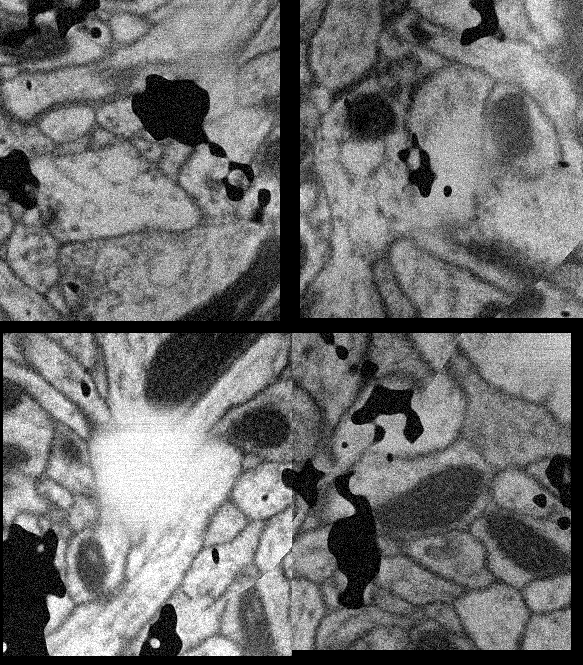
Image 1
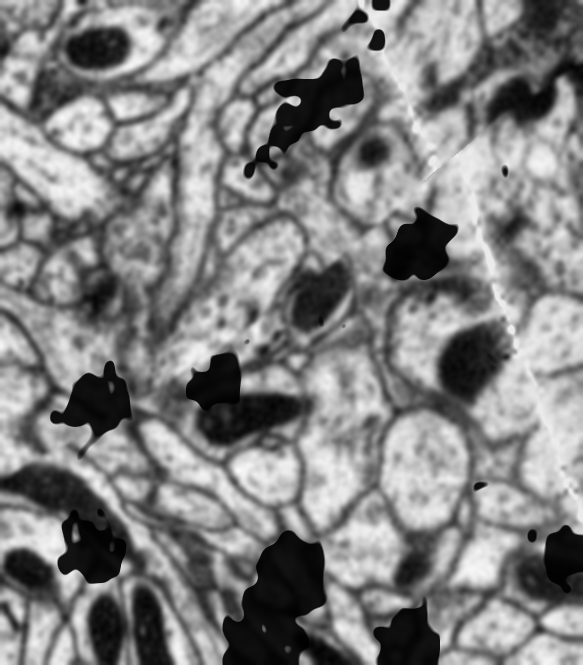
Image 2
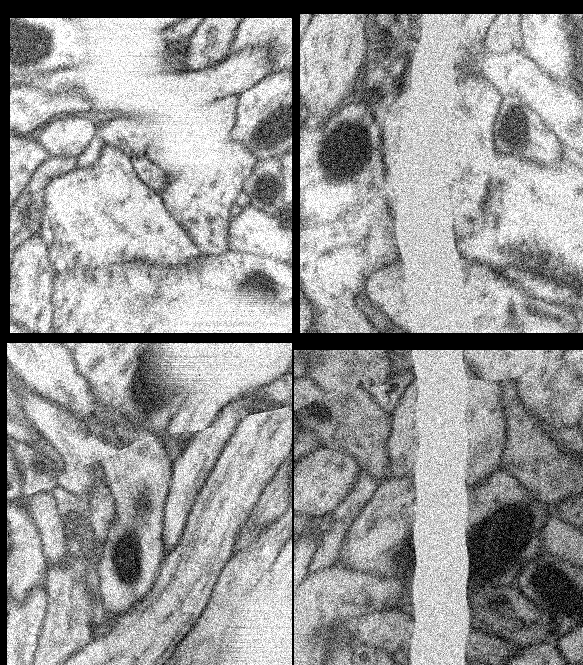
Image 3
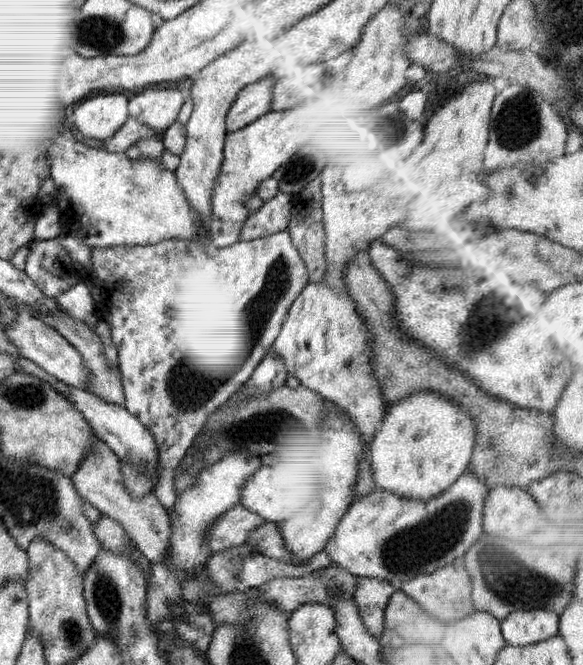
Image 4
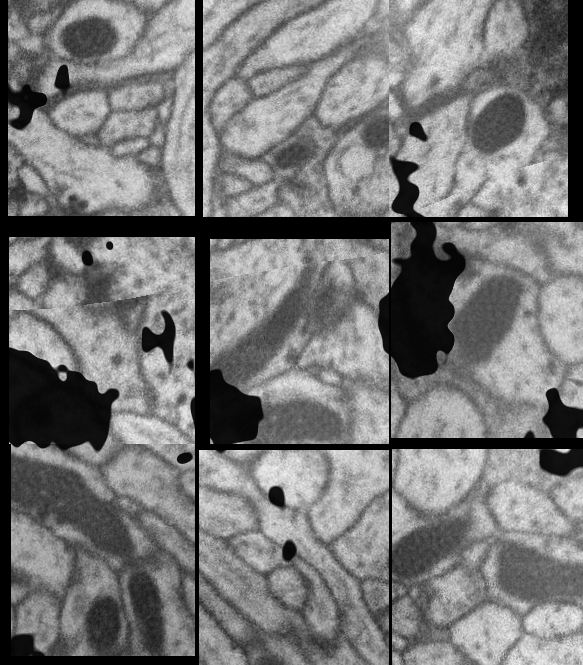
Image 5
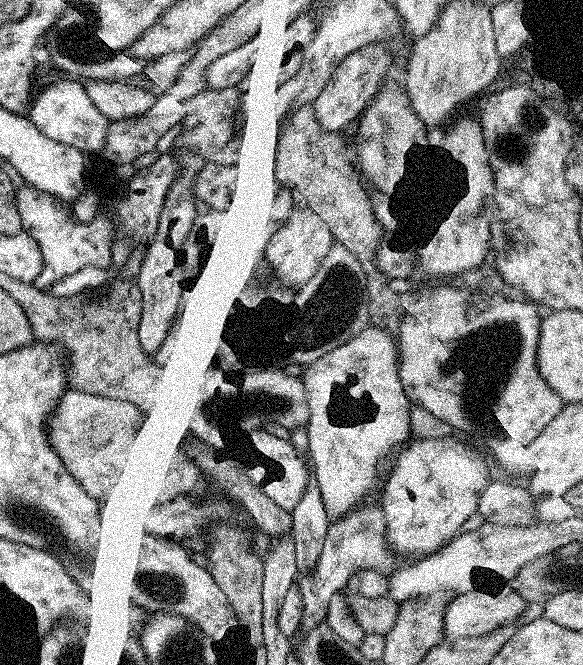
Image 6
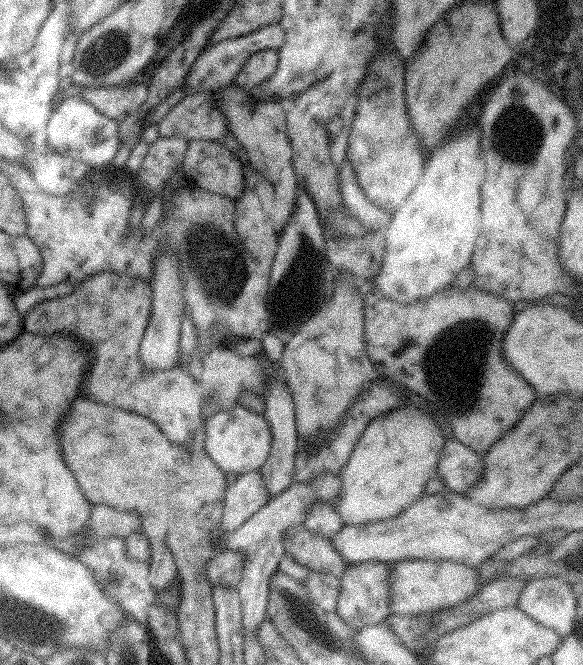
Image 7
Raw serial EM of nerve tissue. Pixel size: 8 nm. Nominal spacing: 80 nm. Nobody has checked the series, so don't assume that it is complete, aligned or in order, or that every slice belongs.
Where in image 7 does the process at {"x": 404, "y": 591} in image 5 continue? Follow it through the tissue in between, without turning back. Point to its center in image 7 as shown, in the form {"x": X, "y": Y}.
{"x": 321, "y": 519}

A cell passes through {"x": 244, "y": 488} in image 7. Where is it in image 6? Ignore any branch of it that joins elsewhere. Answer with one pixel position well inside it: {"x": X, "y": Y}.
{"x": 283, "y": 563}

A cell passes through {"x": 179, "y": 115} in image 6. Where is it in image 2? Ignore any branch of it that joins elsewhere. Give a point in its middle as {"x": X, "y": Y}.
{"x": 135, "y": 142}

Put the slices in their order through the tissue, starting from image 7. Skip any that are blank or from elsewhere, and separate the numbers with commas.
7, 6, 2, 5, 4, 1, 3

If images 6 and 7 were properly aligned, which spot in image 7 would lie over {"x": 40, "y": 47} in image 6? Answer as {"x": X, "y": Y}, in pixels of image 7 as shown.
{"x": 57, "y": 70}

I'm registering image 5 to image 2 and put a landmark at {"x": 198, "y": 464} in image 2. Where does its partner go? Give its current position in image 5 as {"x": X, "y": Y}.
{"x": 210, "y": 459}

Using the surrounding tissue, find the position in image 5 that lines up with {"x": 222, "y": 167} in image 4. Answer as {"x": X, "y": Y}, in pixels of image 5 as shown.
{"x": 211, "y": 153}

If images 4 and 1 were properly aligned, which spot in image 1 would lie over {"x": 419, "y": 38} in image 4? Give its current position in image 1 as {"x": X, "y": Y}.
{"x": 390, "y": 13}

